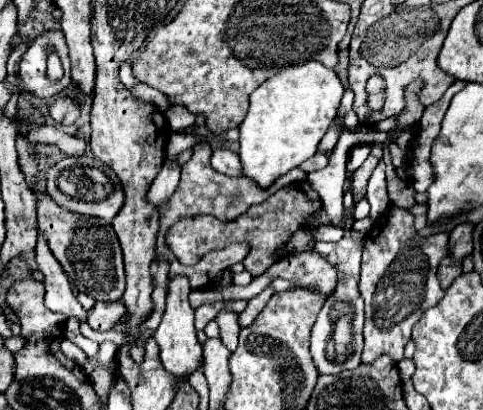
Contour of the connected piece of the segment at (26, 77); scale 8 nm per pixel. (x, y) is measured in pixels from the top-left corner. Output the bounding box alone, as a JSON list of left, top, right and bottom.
[19,31,71,97]

